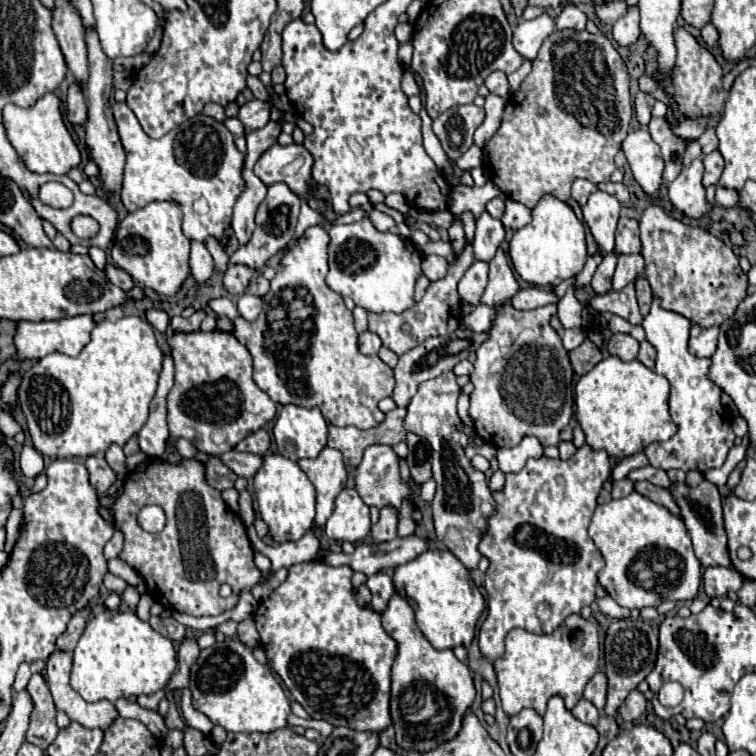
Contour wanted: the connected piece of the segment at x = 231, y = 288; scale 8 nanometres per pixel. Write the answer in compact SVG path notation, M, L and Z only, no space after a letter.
M229 265L227 273L223 277L223 287L231 295L243 295L251 277L253 277L253 269L249 269L245 265Z

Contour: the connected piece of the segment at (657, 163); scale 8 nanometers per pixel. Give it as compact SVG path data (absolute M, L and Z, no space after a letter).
M641 127L627 135L623 141L623 151L627 155L635 181L647 195L653 195L661 185L663 173L663 157L659 145L651 139L649 131Z

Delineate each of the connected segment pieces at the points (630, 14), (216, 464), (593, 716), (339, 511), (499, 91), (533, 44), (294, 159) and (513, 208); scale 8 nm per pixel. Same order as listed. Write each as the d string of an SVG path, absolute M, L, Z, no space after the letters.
M637 5L627 7L627 13L615 21L613 25L613 37L621 47L629 47L639 37L639 11Z
M213 457L213 459L209 459L207 465L205 465L205 479L207 479L207 483L209 483L211 487L223 491L223 489L233 487L233 483L235 483L237 477L235 477L233 471L229 471L217 457Z
M581 699L575 707L573 707L573 711L571 711L579 721L583 721L583 723L587 723L587 725L597 725L597 719L599 719L599 711L593 707L593 703L589 703L589 701L585 701L585 699Z
M343 489L335 501L333 515L325 525L325 535L331 541L349 541L355 545L361 543L369 531L369 507L363 503L355 489Z
M495 71L491 73L487 79L485 79L485 85L491 93L503 97L503 99L509 99L509 83L507 83L507 75L503 71Z
M547 13L531 21L519 21L519 25L513 31L513 47L525 59L535 59L543 39L549 37L553 31L555 31L555 21Z
M297 143L269 147L253 167L253 173L269 187L273 183L285 183L297 197L311 199L311 153Z
M507 199L507 209L505 209L503 217L501 217L501 223L505 227L517 231L523 225L527 225L529 221L531 221L531 209L525 207L525 205L521 205L521 203L517 203L517 201Z

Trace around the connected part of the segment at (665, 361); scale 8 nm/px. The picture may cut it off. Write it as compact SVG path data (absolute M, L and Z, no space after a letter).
M653 299L649 315L643 319L643 329L647 333L647 341L657 349L655 359L655 373L667 377L671 383L671 397L669 397L669 411L677 425L677 433L665 443L651 443L645 447L645 455L649 465L657 469L681 469L681 471L707 471L719 469L729 449L733 447L735 433L725 419L723 405L721 405L721 387L717 387L709 379L711 359L693 357L687 349L691 321L679 313L661 309L661 301Z

